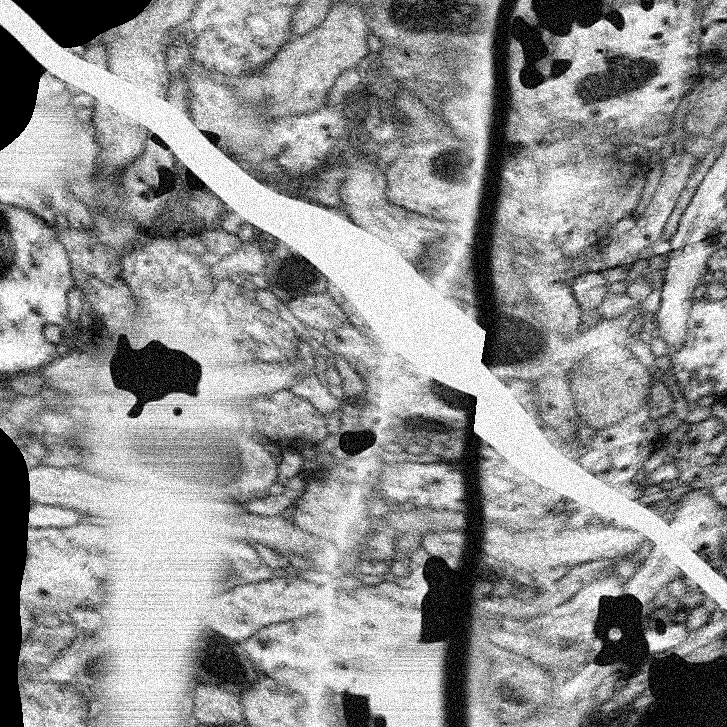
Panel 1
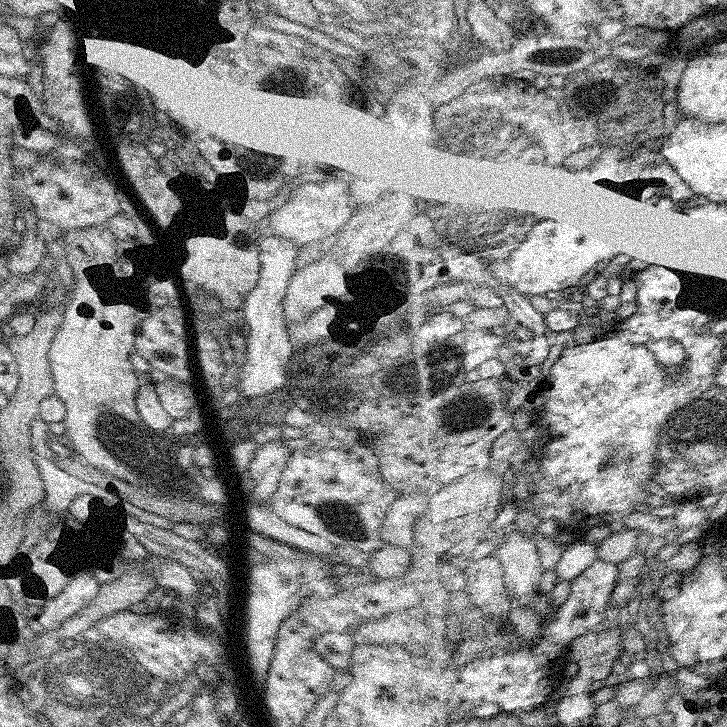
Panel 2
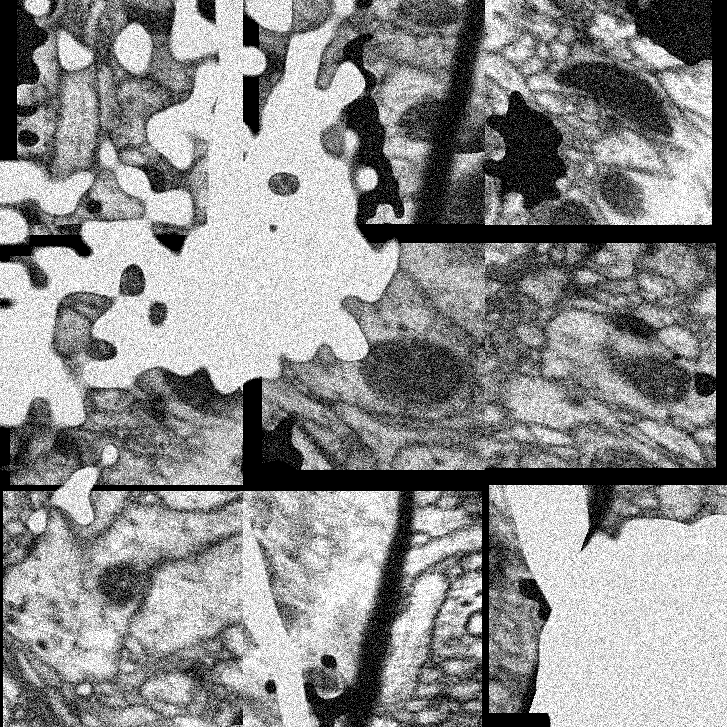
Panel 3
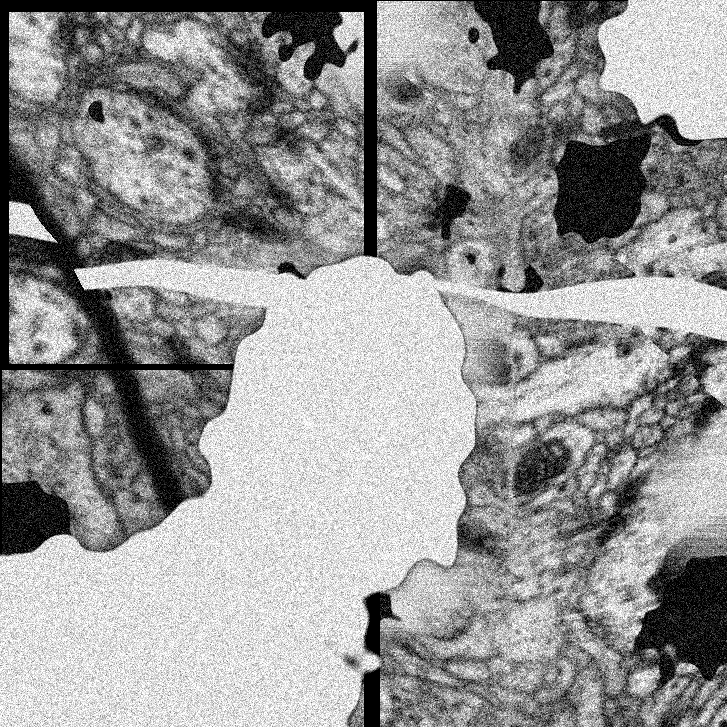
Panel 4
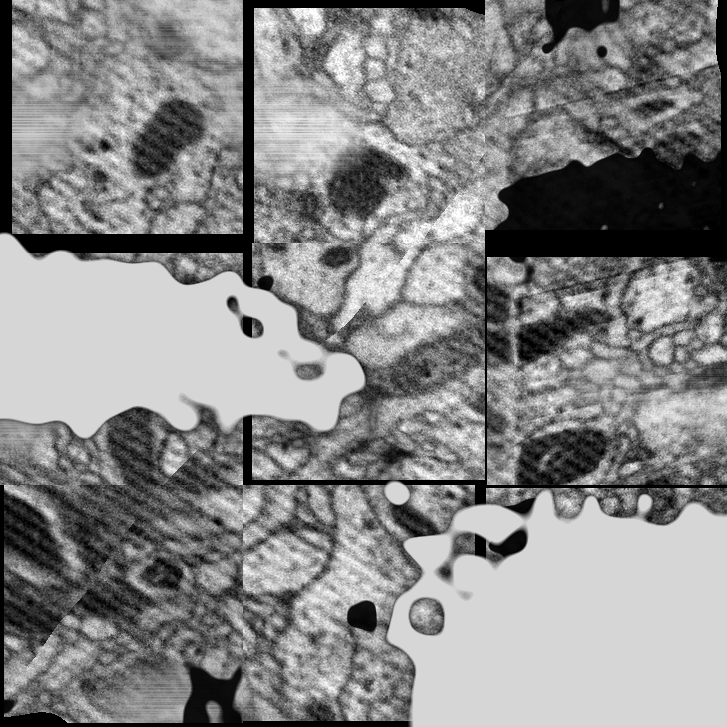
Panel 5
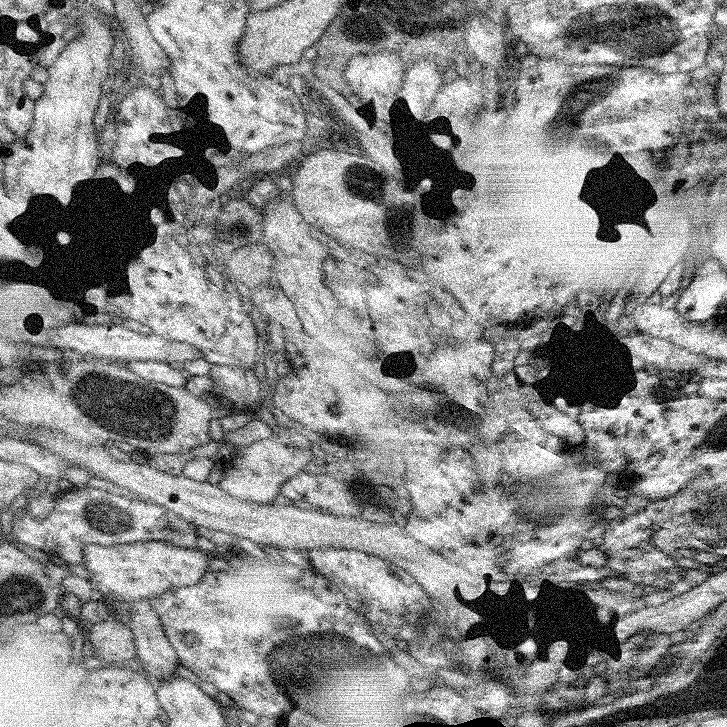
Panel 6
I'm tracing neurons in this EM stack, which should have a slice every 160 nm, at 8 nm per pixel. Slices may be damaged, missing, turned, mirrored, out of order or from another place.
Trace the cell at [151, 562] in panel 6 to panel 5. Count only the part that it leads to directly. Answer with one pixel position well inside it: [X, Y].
[282, 563]

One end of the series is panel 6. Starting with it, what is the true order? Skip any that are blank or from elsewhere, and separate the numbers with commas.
6, 1, 3, 5, 2, 4

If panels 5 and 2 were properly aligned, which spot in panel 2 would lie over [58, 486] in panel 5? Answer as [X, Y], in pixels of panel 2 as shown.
[22, 450]

